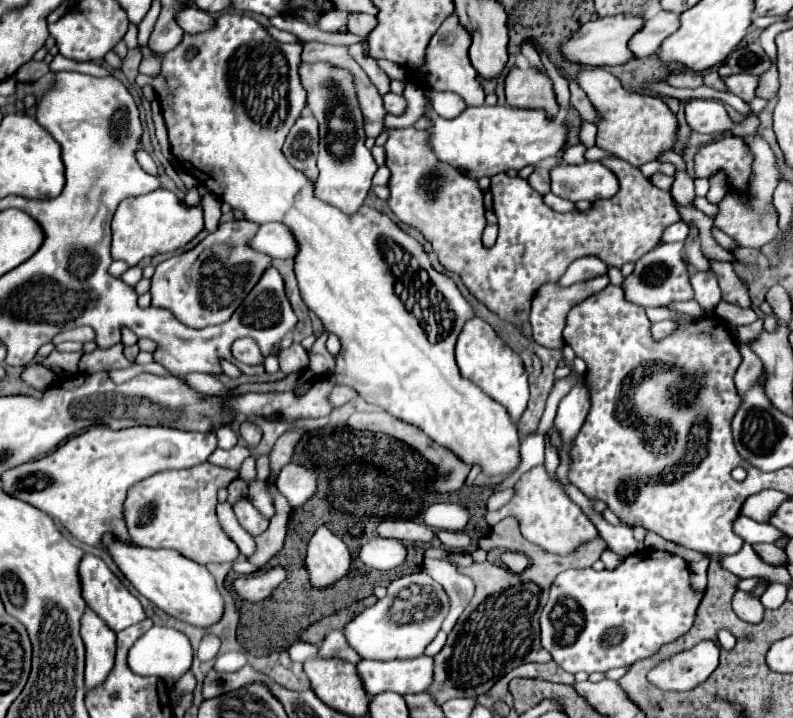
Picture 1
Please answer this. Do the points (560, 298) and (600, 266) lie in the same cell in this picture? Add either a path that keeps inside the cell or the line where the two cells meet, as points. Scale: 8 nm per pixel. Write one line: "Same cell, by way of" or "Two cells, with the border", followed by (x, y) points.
Two cells, with the border (557, 283), (560, 287), (564, 288), (574, 283), (587, 281), (592, 277), (606, 274)

